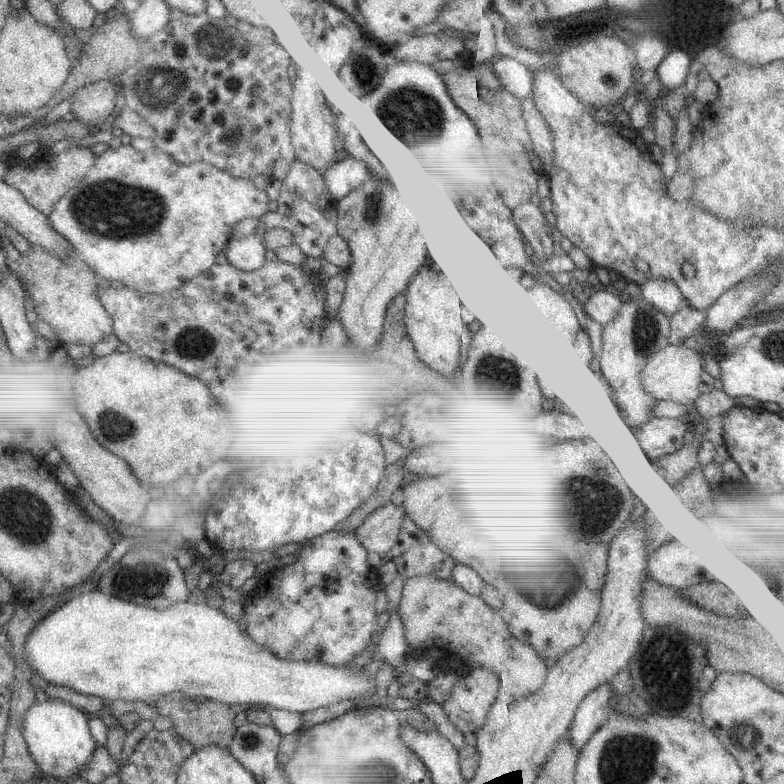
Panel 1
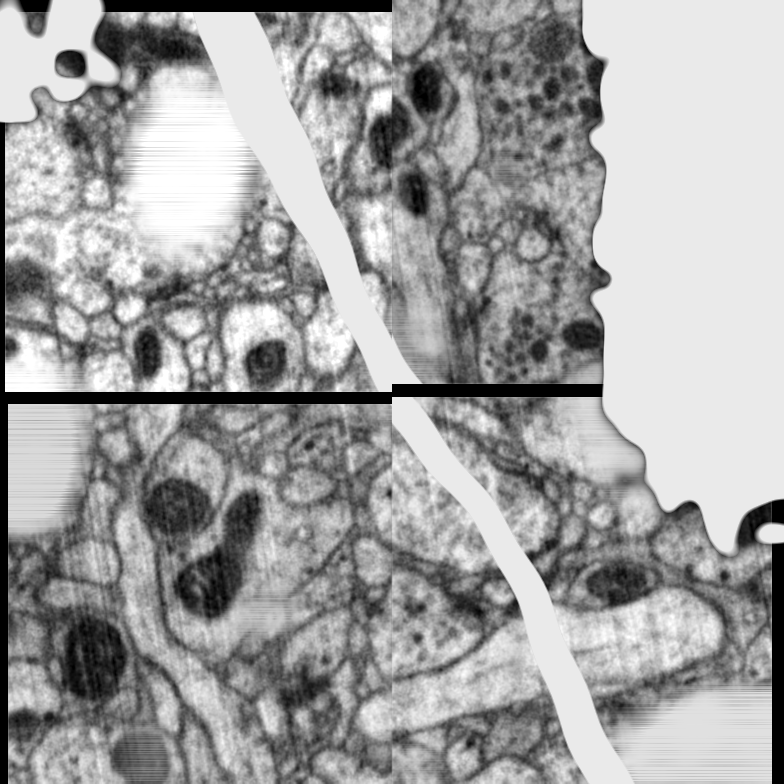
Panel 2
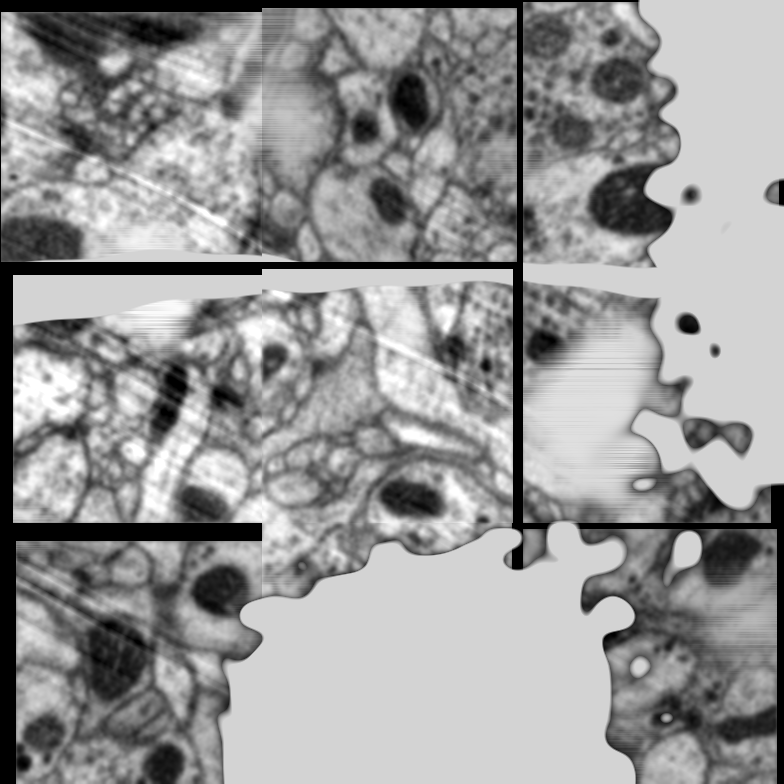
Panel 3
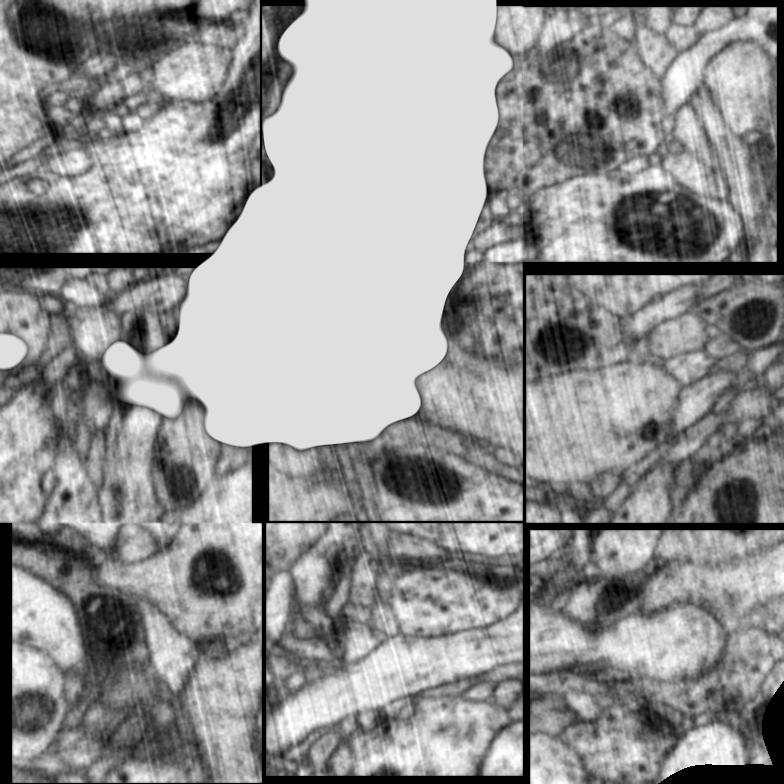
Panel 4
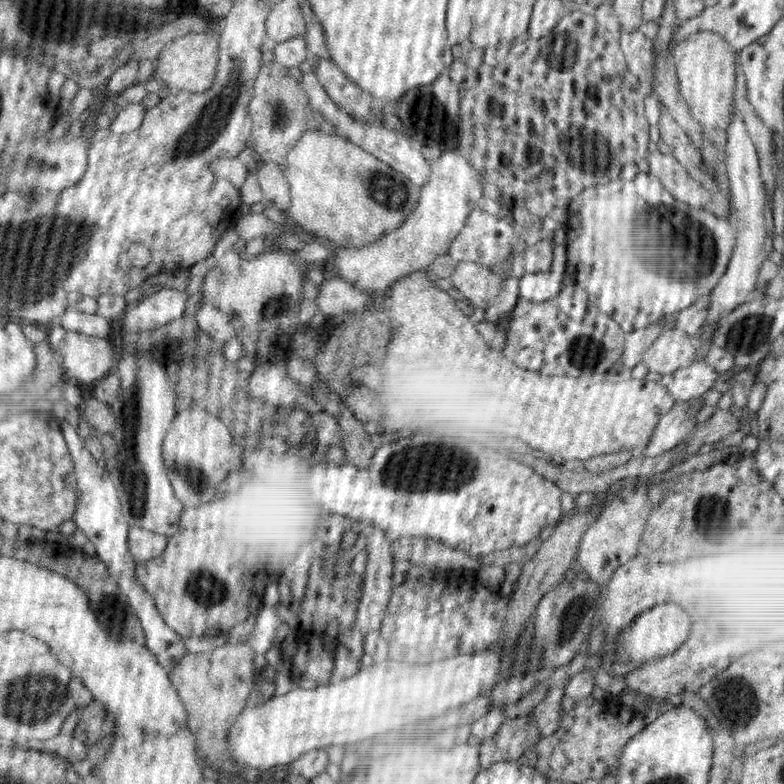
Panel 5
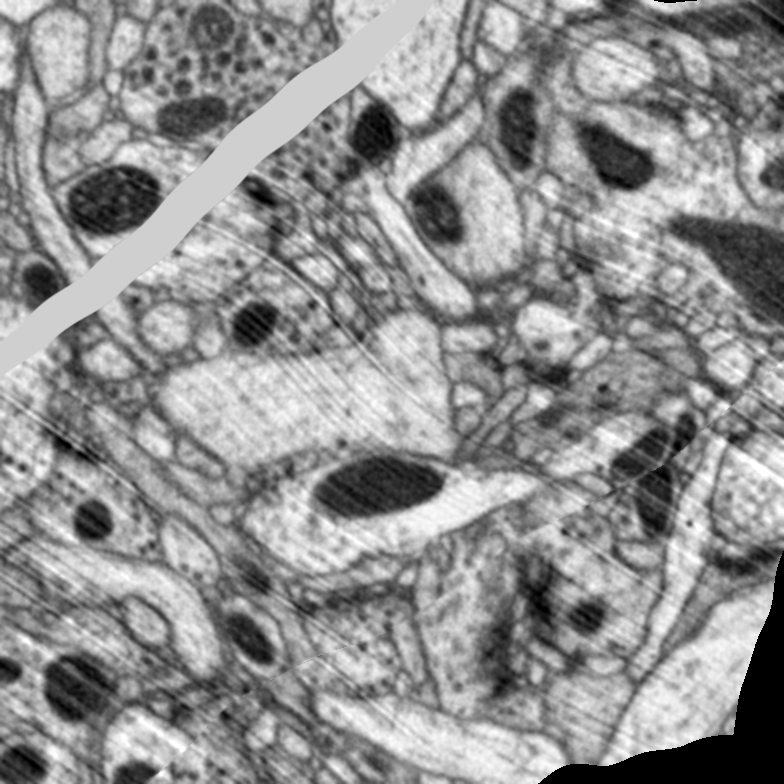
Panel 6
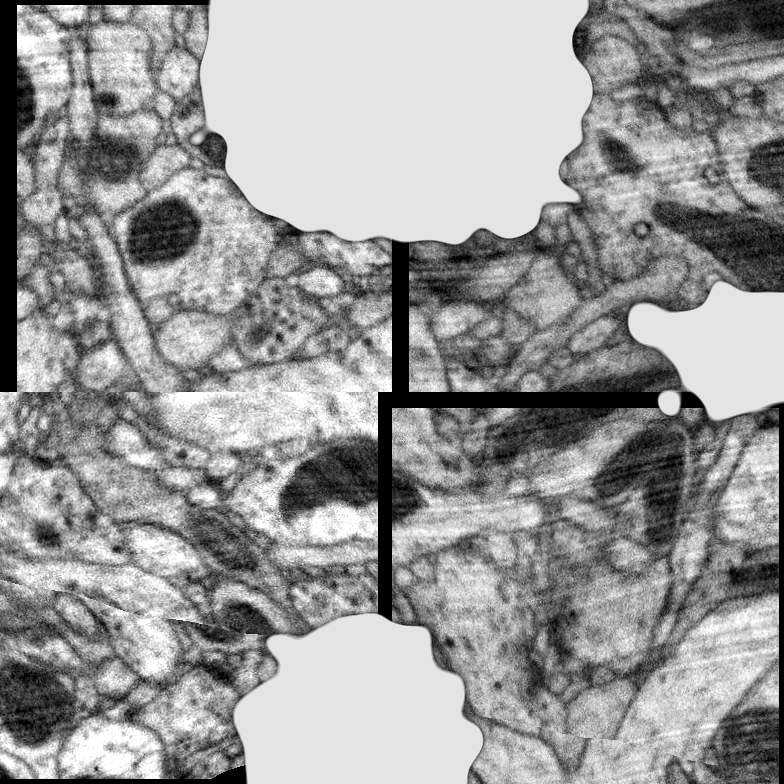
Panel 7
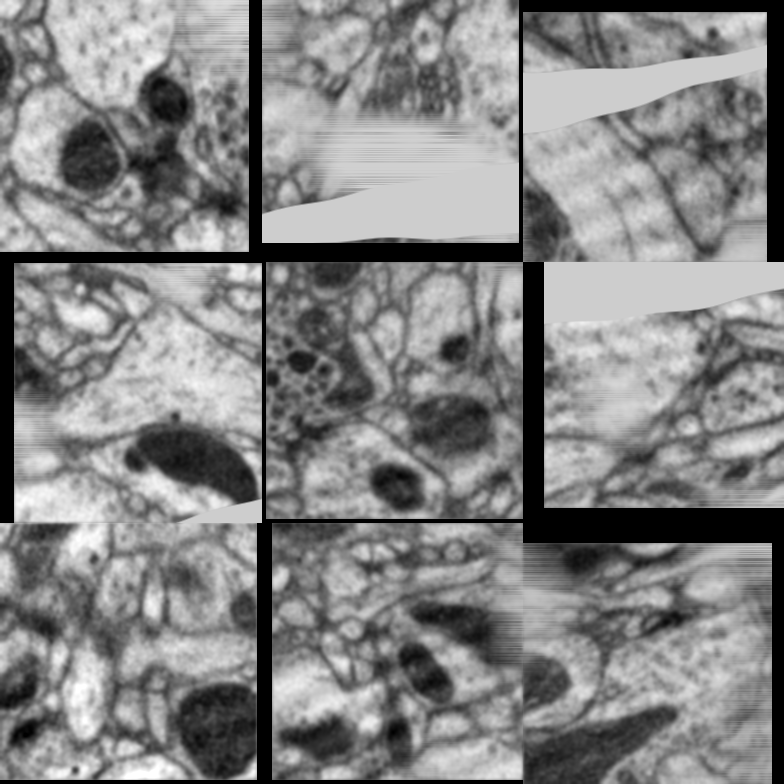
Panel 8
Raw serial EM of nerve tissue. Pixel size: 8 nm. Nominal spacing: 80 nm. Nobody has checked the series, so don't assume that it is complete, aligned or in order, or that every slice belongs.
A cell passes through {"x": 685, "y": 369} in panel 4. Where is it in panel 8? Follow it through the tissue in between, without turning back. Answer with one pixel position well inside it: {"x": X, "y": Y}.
{"x": 426, "y": 38}

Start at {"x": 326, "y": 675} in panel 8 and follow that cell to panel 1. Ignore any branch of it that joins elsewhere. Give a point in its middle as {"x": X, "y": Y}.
{"x": 774, "y": 454}

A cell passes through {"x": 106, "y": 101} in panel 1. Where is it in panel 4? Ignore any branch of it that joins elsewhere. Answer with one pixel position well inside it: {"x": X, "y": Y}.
{"x": 686, "y": 129}

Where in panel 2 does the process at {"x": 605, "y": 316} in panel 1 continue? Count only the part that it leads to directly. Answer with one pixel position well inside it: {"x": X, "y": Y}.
{"x": 184, "y": 322}

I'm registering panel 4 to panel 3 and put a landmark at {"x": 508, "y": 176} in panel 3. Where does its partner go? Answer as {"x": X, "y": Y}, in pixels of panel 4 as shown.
{"x": 521, "y": 184}

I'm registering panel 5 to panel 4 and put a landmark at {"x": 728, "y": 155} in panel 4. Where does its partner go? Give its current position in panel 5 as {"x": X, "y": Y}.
{"x": 709, "y": 156}

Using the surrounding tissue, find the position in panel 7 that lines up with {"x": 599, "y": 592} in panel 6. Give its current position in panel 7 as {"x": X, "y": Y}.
{"x": 602, "y": 603}

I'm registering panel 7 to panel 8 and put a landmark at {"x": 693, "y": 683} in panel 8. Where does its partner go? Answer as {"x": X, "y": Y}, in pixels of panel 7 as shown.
{"x": 636, "y": 178}

